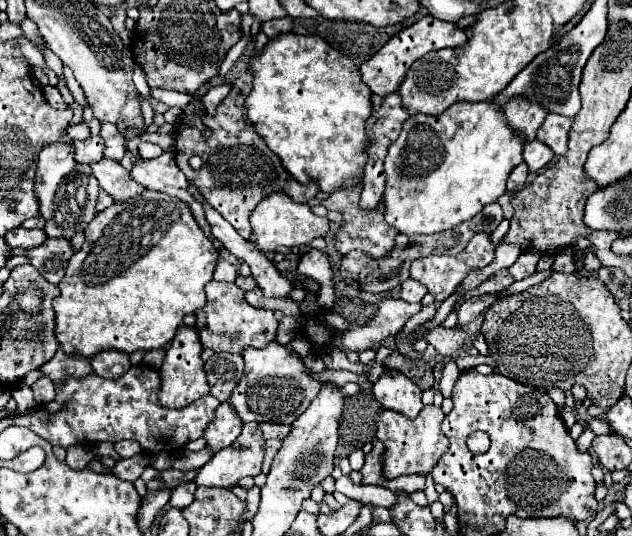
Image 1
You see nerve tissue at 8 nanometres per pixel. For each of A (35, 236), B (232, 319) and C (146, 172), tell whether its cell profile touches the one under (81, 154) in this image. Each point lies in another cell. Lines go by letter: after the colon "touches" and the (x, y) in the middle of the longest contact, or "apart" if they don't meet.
A: apart
B: apart
C: apart

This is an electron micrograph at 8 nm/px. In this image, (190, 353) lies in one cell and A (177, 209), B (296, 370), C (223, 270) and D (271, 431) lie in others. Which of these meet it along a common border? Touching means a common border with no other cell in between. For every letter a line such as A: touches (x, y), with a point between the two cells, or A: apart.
A: touches (174, 335)
B: apart
C: apart
D: apart

